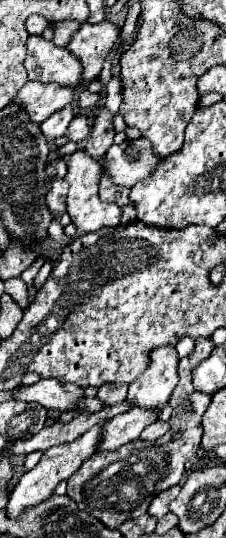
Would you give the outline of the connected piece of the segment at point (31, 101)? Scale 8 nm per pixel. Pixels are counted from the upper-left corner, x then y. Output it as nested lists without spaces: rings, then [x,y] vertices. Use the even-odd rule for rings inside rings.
[[[26,82],[16,96],[18,104],[28,112],[30,120],[44,122],[60,108],[68,106],[74,100],[72,88],[60,84],[42,84],[42,82]]]

